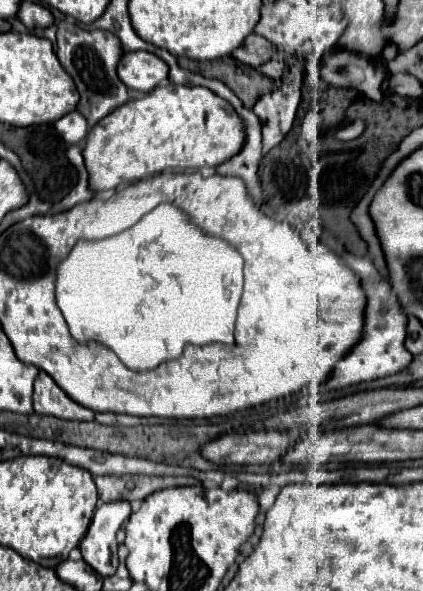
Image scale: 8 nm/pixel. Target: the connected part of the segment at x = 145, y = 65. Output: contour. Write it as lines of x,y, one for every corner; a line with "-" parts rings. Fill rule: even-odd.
146,50
124,52
116,72
130,90
140,92
148,92
156,88
164,78
168,78
168,66
158,56

